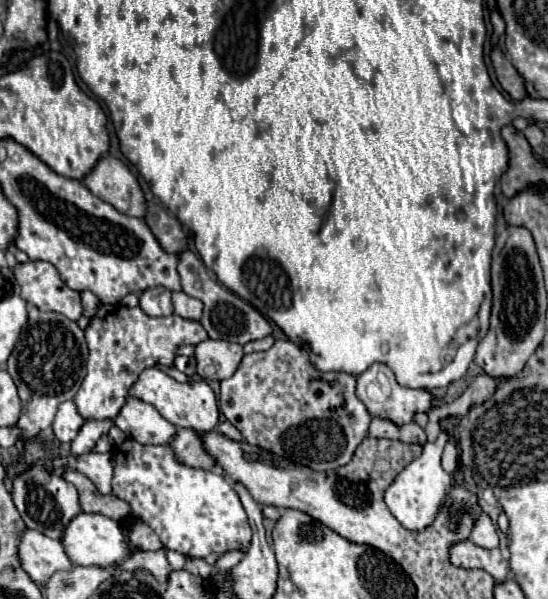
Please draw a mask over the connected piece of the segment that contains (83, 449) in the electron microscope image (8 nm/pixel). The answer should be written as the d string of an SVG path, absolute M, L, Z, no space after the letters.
M101 419L101 421L87 421L79 435L73 439L71 443L71 457L79 457L79 455L85 455L85 453L91 453L95 443L99 441L99 437L103 433L107 433L111 429L113 421L111 419Z

